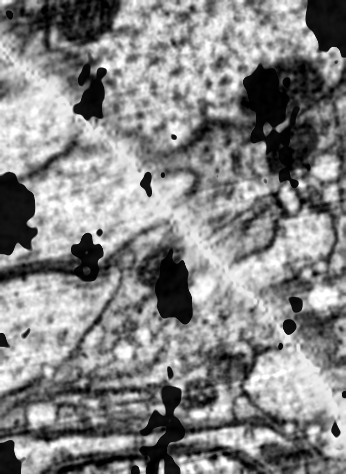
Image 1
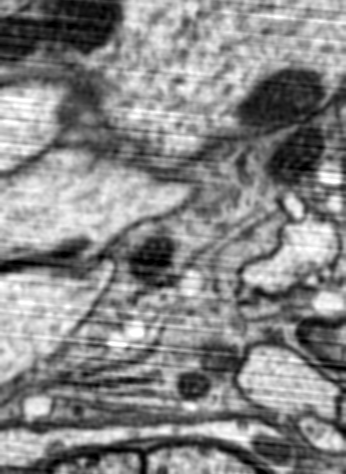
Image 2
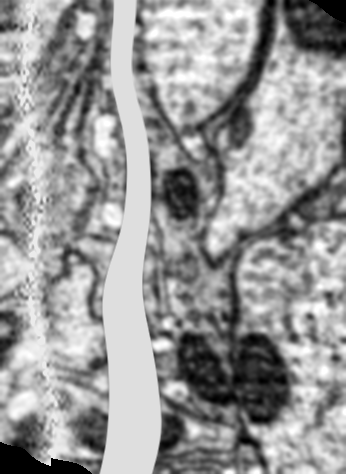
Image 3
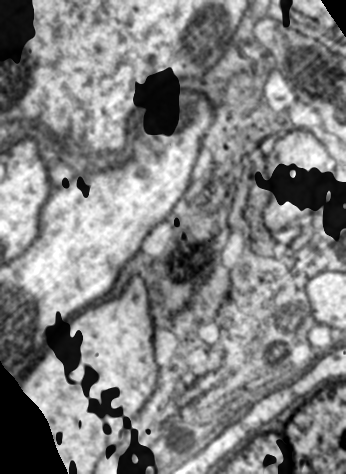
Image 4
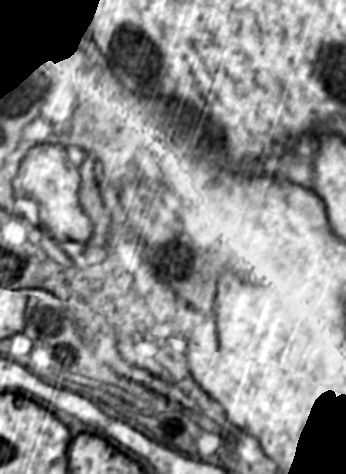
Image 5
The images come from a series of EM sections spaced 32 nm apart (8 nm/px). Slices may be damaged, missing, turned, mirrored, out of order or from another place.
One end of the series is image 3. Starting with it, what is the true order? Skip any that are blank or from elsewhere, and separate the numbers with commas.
3, 2, 1, 5, 4

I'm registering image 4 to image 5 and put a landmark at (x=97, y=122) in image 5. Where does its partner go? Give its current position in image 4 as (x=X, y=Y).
(x=242, y=117)

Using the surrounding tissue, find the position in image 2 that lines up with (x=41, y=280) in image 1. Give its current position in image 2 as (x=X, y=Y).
(x=35, y=273)

